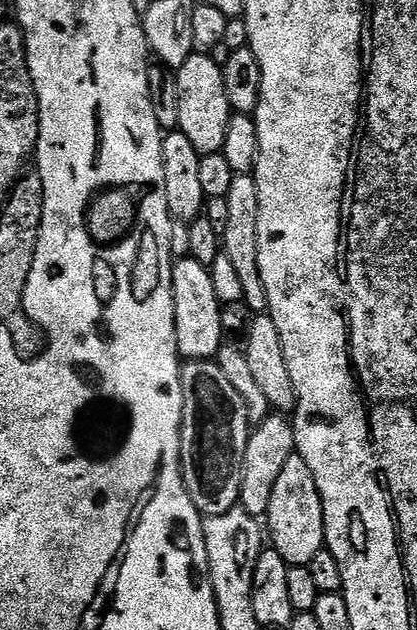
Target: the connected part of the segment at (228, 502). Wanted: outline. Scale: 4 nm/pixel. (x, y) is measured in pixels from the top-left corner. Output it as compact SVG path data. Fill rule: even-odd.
M192 359L184 362L181 370L185 405L183 406L183 430L179 441L179 457L183 461L183 480L189 497L200 515L204 517L224 515L239 507L243 465L237 454L237 447L235 451L235 443L231 440L231 431L239 430L242 419L249 414L247 401L241 393L237 393L233 381L229 381L229 377L221 373L218 362L210 359Z

